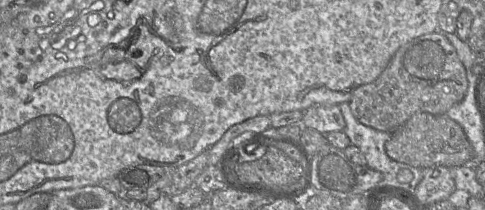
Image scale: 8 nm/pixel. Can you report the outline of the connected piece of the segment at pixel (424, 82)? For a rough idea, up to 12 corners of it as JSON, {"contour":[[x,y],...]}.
{"contour":[[439,31],[402,45],[349,101],[393,133],[415,113],[445,114],[468,90]]}

